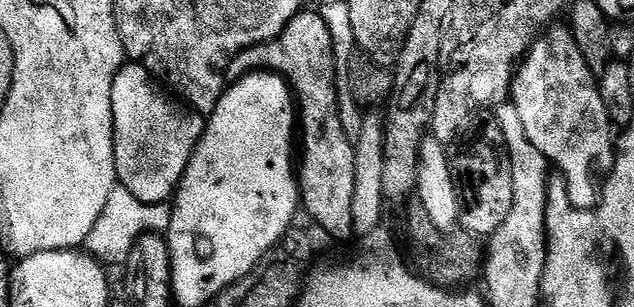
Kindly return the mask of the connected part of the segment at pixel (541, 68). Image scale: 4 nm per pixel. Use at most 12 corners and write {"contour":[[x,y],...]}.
{"contour":[[571,32],[532,41],[508,93],[526,140],[597,206],[612,119]]}

